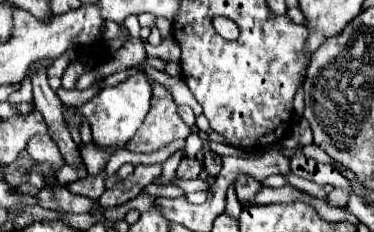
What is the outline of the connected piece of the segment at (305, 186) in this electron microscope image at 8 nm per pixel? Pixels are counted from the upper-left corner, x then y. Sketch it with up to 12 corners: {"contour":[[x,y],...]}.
{"contour":[[292,172],[284,174],[289,184],[328,202],[322,186],[298,177]]}

